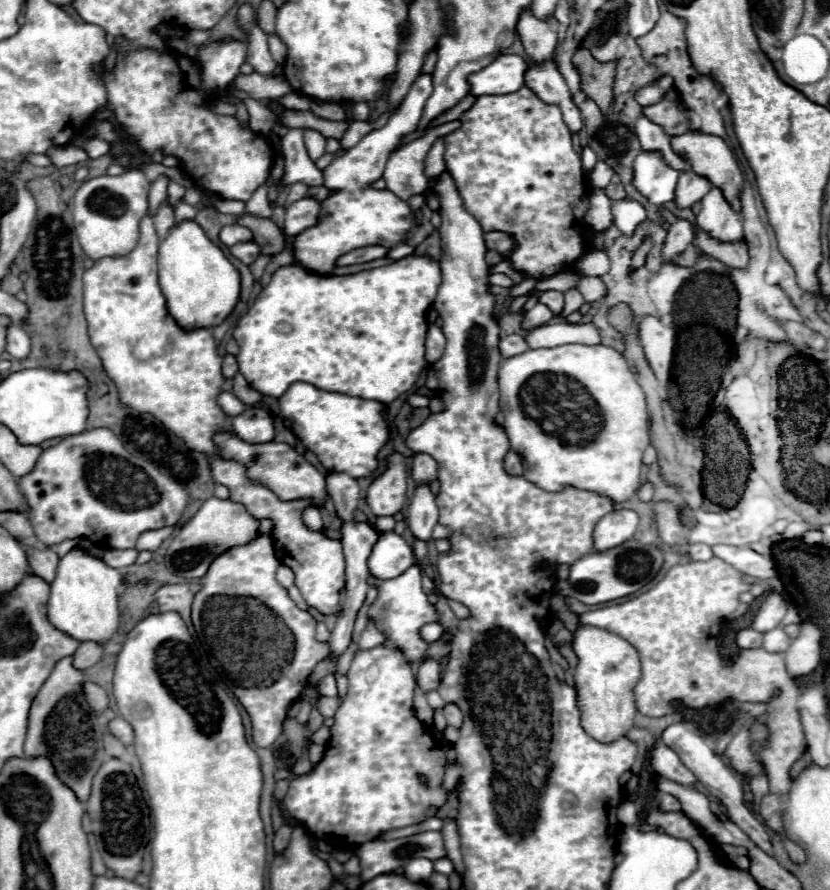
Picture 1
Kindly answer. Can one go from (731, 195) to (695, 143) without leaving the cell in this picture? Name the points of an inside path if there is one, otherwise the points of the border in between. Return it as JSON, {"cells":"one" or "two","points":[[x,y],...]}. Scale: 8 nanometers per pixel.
{"cells":"one","points":[[730,183],[706,163]]}

